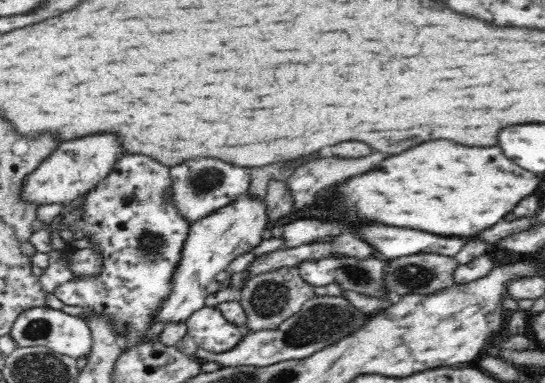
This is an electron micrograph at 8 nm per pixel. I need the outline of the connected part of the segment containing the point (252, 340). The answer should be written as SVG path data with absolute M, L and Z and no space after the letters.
M312 297L310 300L306 301L306 304L302 306L301 310L282 321L277 329L262 329L258 332L251 332L244 334L244 340L241 340L234 348L226 352L221 353L211 353L204 349L198 349L196 354L192 358L196 358L203 362L217 362L222 367L241 367L241 366L255 366L263 367L270 366L271 364L276 364L285 360L300 360L306 357L312 356L315 352L322 350L338 342L344 336L354 332L364 324L364 320L370 315L365 315L358 310L355 310L353 306L349 305L346 299L338 297Z

